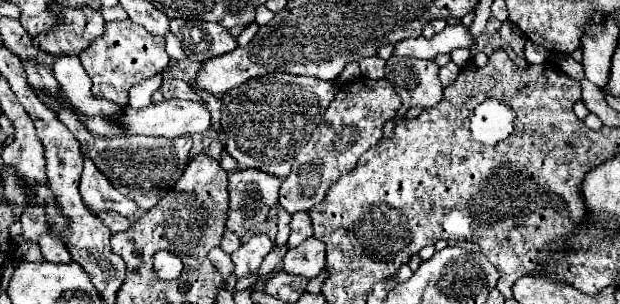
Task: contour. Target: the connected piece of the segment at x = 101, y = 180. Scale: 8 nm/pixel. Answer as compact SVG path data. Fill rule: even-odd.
M84 159L84 171L80 179L80 191L84 205L94 213L100 215L104 211L116 211L124 217L134 217L138 207L132 199L118 193L112 183L94 167L90 159Z

